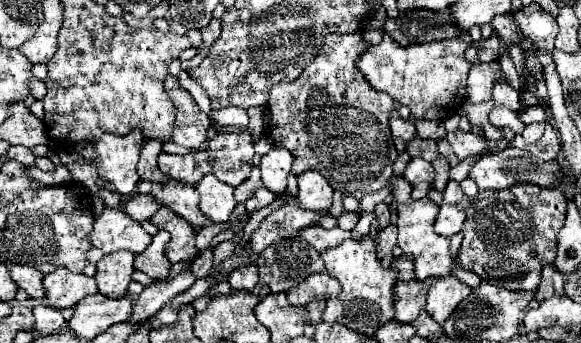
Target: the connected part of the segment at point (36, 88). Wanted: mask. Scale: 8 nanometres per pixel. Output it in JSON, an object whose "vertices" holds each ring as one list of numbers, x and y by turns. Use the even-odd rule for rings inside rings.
{"vertices":[[32,77,28,82,28,88,30,89,31,95,38,100,42,100,47,91,44,81,35,77]]}

